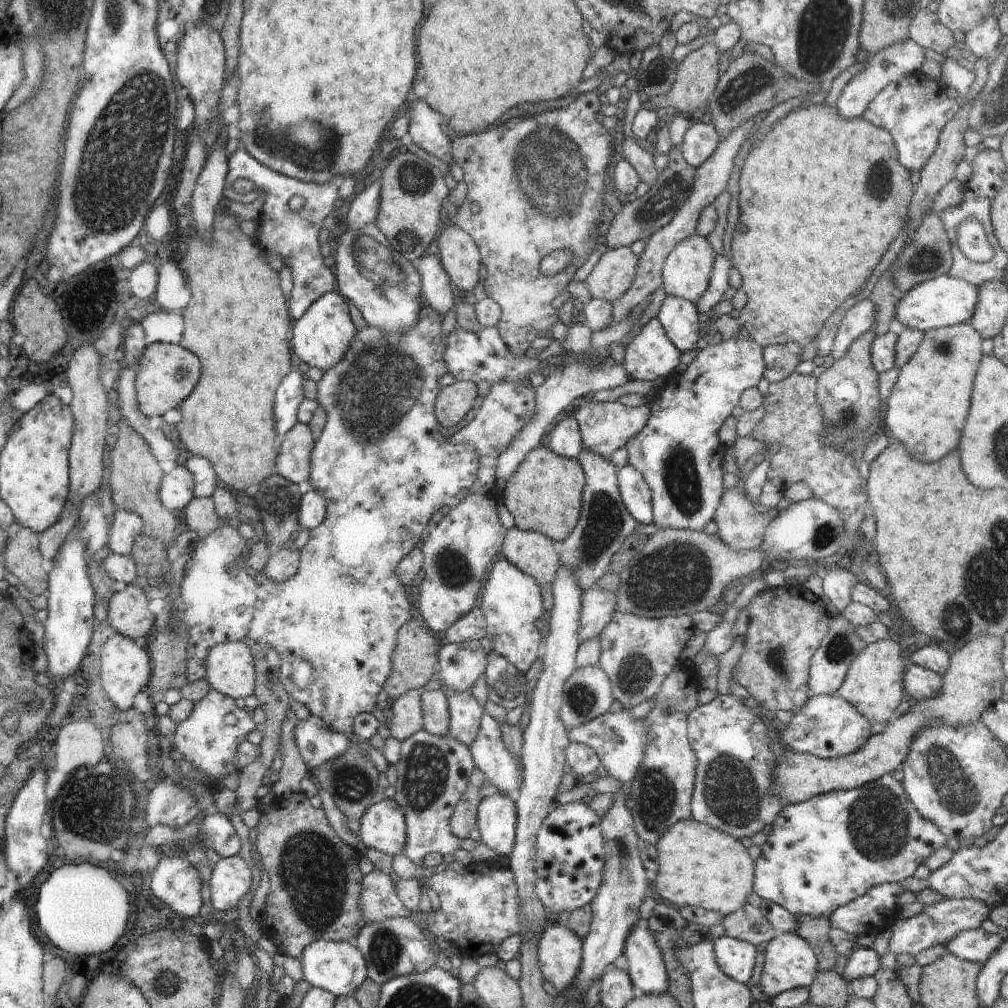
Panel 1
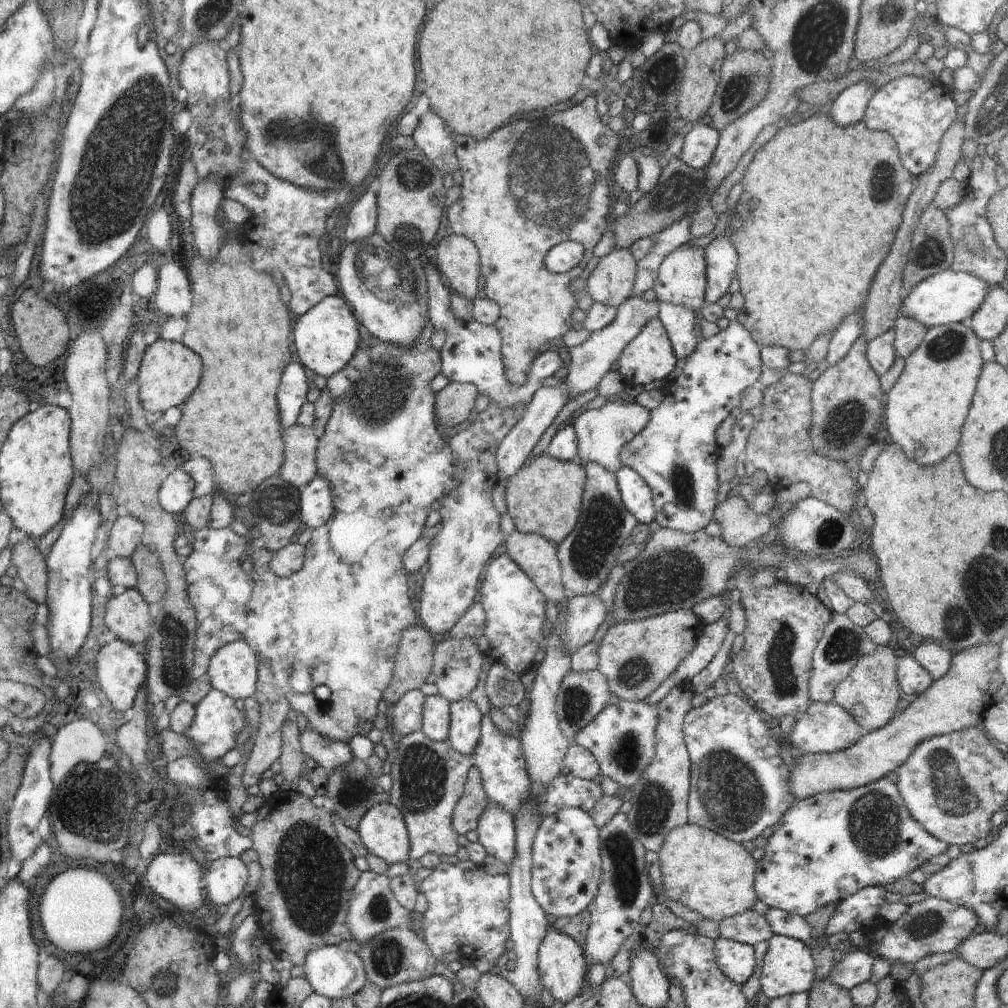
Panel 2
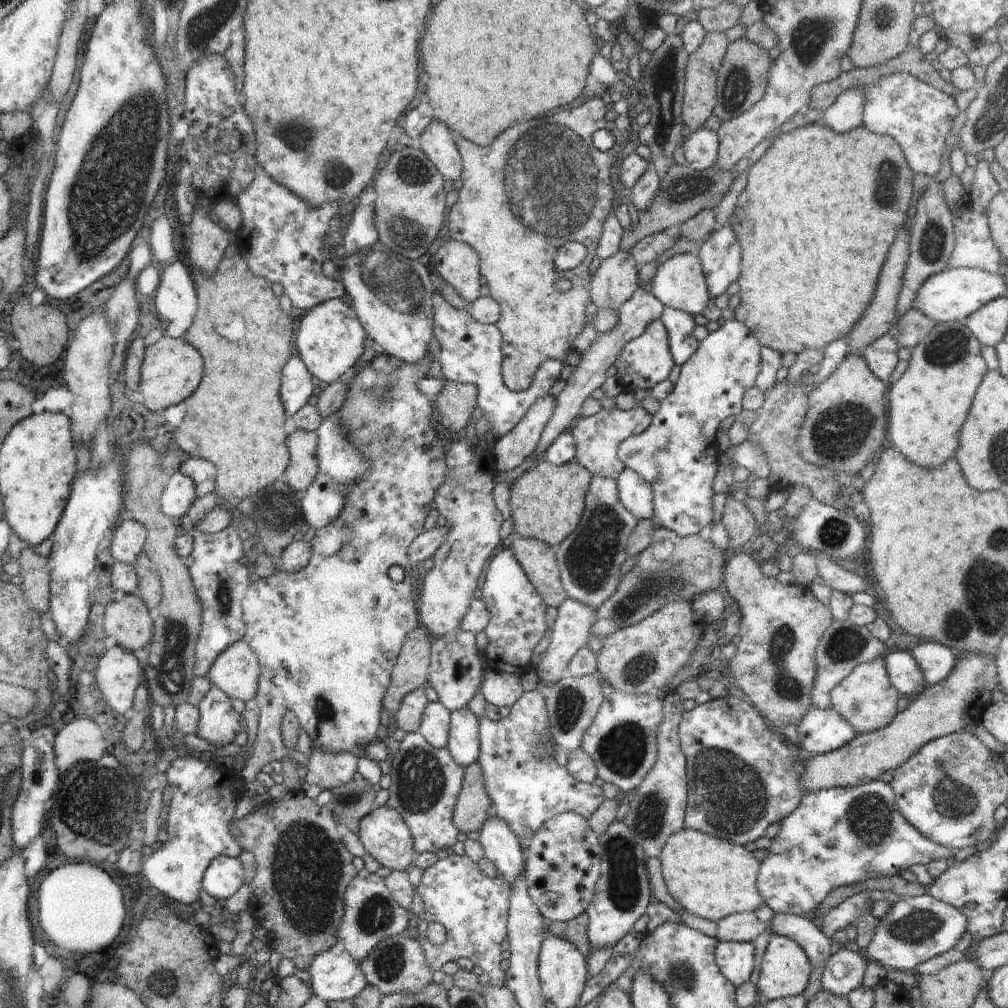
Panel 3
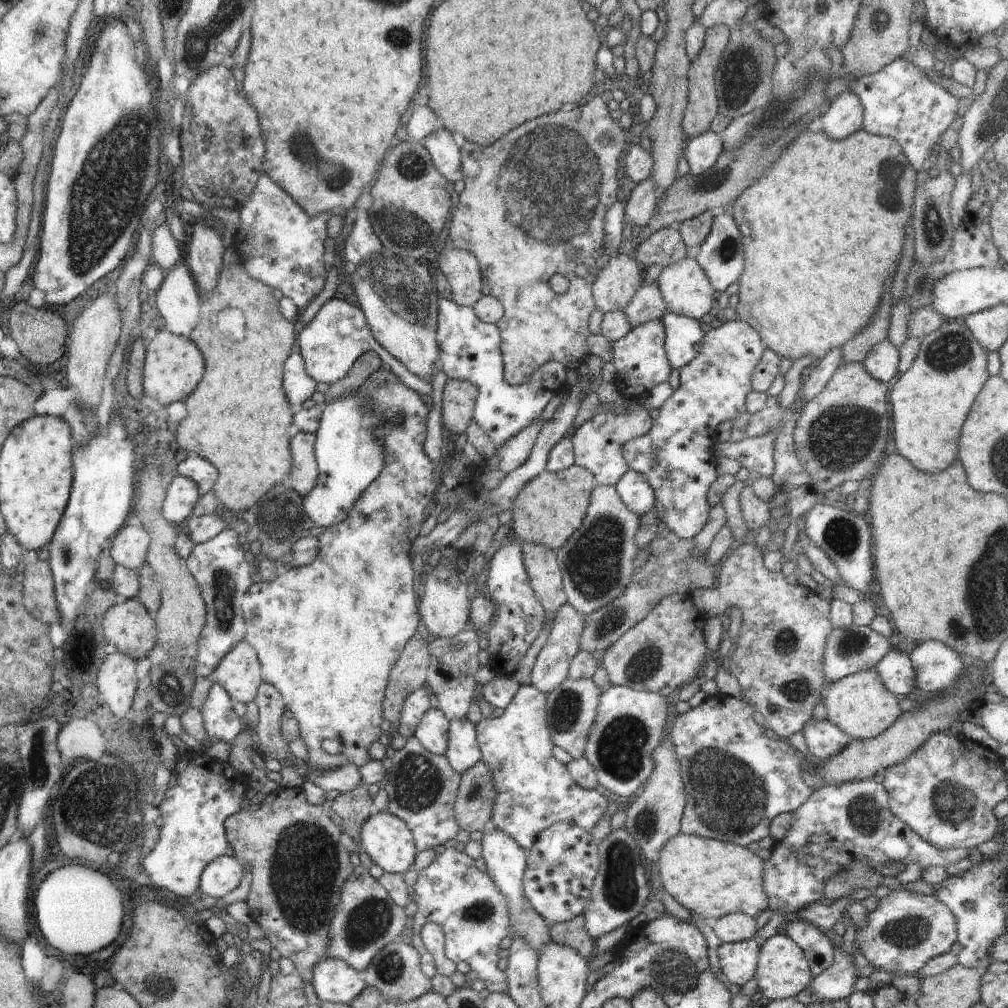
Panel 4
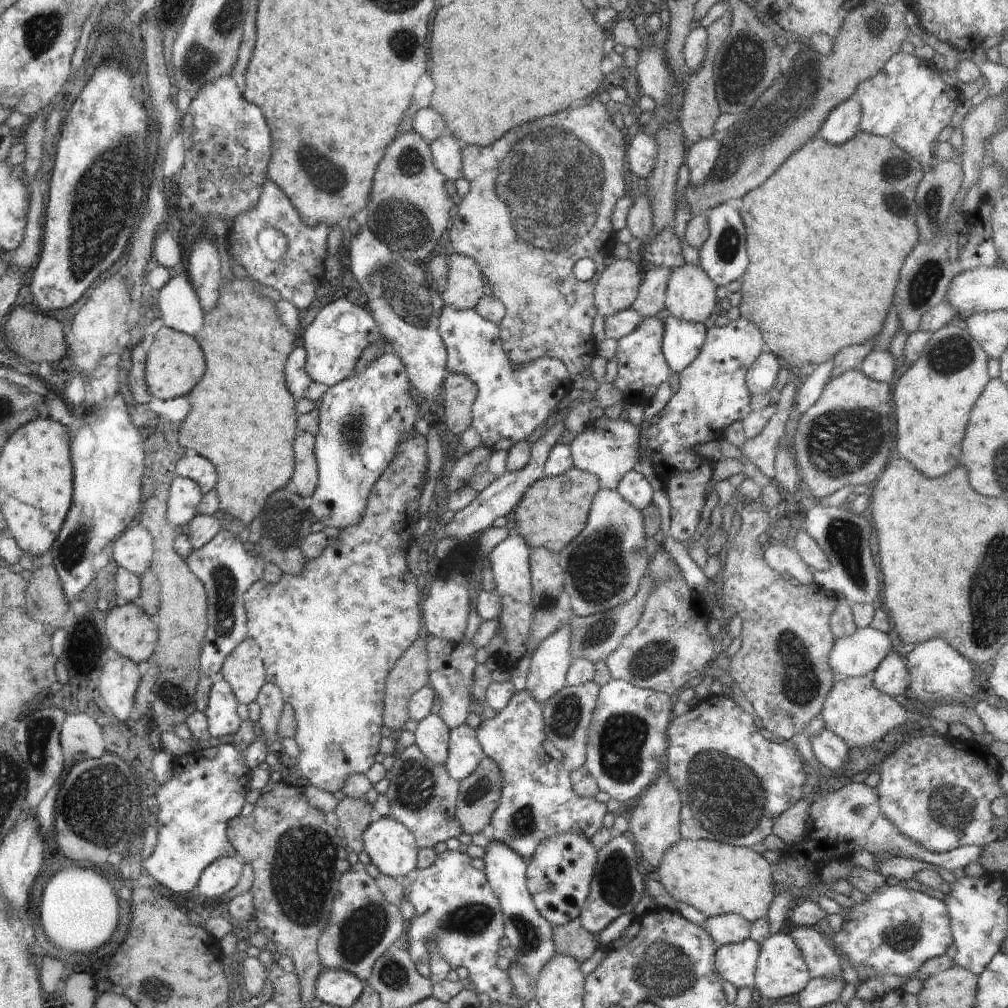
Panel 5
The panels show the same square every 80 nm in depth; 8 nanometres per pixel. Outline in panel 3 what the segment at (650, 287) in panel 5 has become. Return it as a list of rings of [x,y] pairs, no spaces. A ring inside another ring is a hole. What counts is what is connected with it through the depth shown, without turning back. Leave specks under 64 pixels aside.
[[[638,288],[636,292],[633,292],[630,300],[627,300],[618,308],[616,326],[608,332],[597,333],[596,338],[586,350],[583,352],[578,351],[581,354],[580,362],[574,366],[572,373],[566,380],[565,387],[555,400],[554,414],[544,427],[541,439],[535,448],[536,452],[545,452],[561,432],[564,432],[566,428],[569,428],[569,426],[576,422],[579,418],[582,403],[586,398],[590,397],[590,394],[596,388],[603,386],[608,368],[616,362],[624,345],[628,344],[628,341],[639,337],[652,321],[658,320],[664,309],[665,306],[651,292],[645,293],[644,290]]]

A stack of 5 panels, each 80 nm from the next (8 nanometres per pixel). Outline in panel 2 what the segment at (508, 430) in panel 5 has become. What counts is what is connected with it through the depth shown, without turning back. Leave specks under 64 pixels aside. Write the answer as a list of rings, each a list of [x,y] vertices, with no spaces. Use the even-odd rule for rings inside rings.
[[[428,261],[422,266],[427,280],[428,318],[435,330],[444,330],[446,332],[445,343],[439,351],[441,354],[442,374],[449,378],[450,381],[475,384],[480,393],[489,396],[490,403],[496,403],[499,407],[510,408],[520,403],[528,405],[533,394],[542,387],[541,380],[552,376],[554,372],[563,366],[558,351],[551,349],[542,352],[532,361],[525,383],[523,385],[510,384],[503,363],[501,336],[498,329],[495,325],[483,325],[474,320],[467,322],[458,320],[452,312],[451,288],[444,276]]]

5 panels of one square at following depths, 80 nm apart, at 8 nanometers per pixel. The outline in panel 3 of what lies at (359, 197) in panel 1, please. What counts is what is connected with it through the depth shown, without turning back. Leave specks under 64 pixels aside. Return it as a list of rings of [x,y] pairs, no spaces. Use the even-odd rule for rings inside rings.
[[[373,204],[351,207],[352,219],[344,235],[346,255],[362,249],[379,246],[379,234],[375,227],[375,208]]]

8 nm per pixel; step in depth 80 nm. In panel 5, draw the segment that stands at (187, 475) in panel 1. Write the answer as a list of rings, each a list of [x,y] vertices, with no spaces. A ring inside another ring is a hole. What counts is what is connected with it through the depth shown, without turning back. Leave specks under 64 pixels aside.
[[[178,477],[166,488],[168,492],[166,516],[177,530],[185,530],[186,525],[197,514],[203,492],[193,480]]]

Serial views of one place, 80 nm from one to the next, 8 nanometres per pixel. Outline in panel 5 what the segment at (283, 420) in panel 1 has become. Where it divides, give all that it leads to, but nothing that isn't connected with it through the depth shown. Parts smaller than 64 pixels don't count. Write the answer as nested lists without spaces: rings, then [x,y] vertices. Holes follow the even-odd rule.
[[[299,343],[299,346],[295,345],[285,364],[286,388],[296,402],[306,396],[306,390],[310,388],[310,384],[313,382],[305,371],[306,357],[305,348]]]

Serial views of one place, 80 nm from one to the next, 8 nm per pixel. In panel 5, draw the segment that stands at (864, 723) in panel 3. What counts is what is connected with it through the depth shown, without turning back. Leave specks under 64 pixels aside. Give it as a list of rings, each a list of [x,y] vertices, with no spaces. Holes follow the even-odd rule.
[[[870,675],[861,677],[836,678],[821,712],[825,728],[839,736],[849,746],[867,747],[881,741],[887,732],[898,728],[910,720],[910,711],[904,709],[902,700],[887,695],[881,691],[871,679]]]

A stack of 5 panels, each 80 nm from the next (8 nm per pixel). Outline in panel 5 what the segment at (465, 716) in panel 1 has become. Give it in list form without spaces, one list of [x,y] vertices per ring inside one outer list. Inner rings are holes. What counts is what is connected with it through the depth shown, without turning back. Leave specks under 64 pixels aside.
[[[467,723],[449,729],[448,758],[445,762],[448,774],[455,781],[473,776],[486,753],[477,739],[477,732]]]

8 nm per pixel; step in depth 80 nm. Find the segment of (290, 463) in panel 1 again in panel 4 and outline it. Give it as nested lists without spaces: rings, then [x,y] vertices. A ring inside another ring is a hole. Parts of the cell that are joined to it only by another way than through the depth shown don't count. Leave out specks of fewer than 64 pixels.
[[[302,431],[289,440],[292,468],[286,484],[302,497],[314,488],[319,475],[315,457],[315,440],[315,434]]]

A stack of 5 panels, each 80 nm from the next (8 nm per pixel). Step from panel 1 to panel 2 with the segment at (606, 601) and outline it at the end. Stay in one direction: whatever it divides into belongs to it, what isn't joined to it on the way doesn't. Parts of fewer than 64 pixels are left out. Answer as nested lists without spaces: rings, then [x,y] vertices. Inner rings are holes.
[[[596,595],[572,596],[565,609],[565,623],[561,639],[572,654],[593,640],[594,634],[607,619],[607,609]]]

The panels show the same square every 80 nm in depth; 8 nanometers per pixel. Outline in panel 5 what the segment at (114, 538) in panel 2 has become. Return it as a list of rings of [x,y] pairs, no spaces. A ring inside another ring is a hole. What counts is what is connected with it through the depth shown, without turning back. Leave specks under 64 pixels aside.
[[[133,523],[114,539],[110,556],[119,567],[140,576],[150,569],[153,552],[153,536],[145,527]]]

